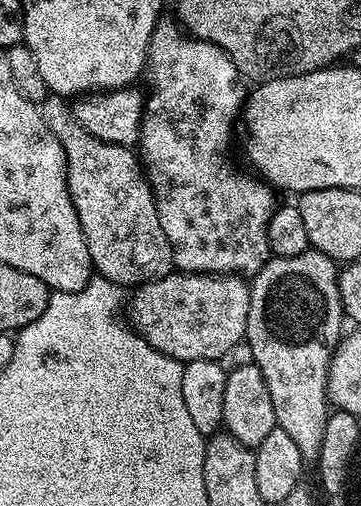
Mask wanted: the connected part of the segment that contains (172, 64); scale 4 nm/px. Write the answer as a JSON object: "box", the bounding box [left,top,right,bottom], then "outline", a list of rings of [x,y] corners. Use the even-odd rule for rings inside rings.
{"box":[139,17,275,277],"outline":[[[161,17],[157,20],[155,29],[151,33],[149,48],[145,54],[145,69],[143,83],[149,86],[145,95],[145,112],[141,118],[141,138],[139,140],[139,159],[143,164],[143,170],[153,189],[153,197],[157,200],[157,212],[159,213],[159,225],[163,225],[163,233],[167,233],[167,241],[171,241],[171,253],[173,254],[173,266],[179,271],[190,271],[200,275],[240,275],[252,277],[270,259],[269,242],[267,241],[267,225],[271,221],[275,210],[273,203],[274,188],[270,187],[264,179],[254,177],[252,174],[240,175],[229,164],[229,142],[233,139],[233,122],[238,122],[243,111],[243,104],[247,98],[247,87],[243,82],[241,70],[213,43],[202,39],[194,39],[186,33],[172,18]]]}

